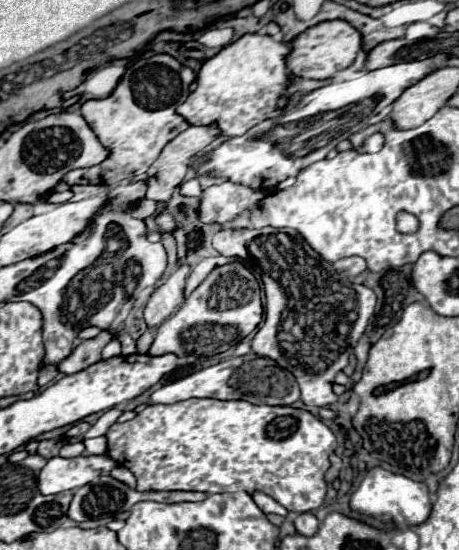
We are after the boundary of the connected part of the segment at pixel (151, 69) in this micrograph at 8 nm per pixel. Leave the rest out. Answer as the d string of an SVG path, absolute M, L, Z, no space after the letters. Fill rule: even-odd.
M153 55L149 59L139 59L131 63L121 77L117 89L105 99L91 99L83 103L81 115L95 131L99 141L111 151L111 155L89 169L77 169L65 175L63 181L69 185L117 185L123 179L131 179L139 173L145 173L147 167L159 157L163 147L189 125L175 113L177 105L181 105L189 97L189 85L195 81L195 73L181 65L171 55Z

